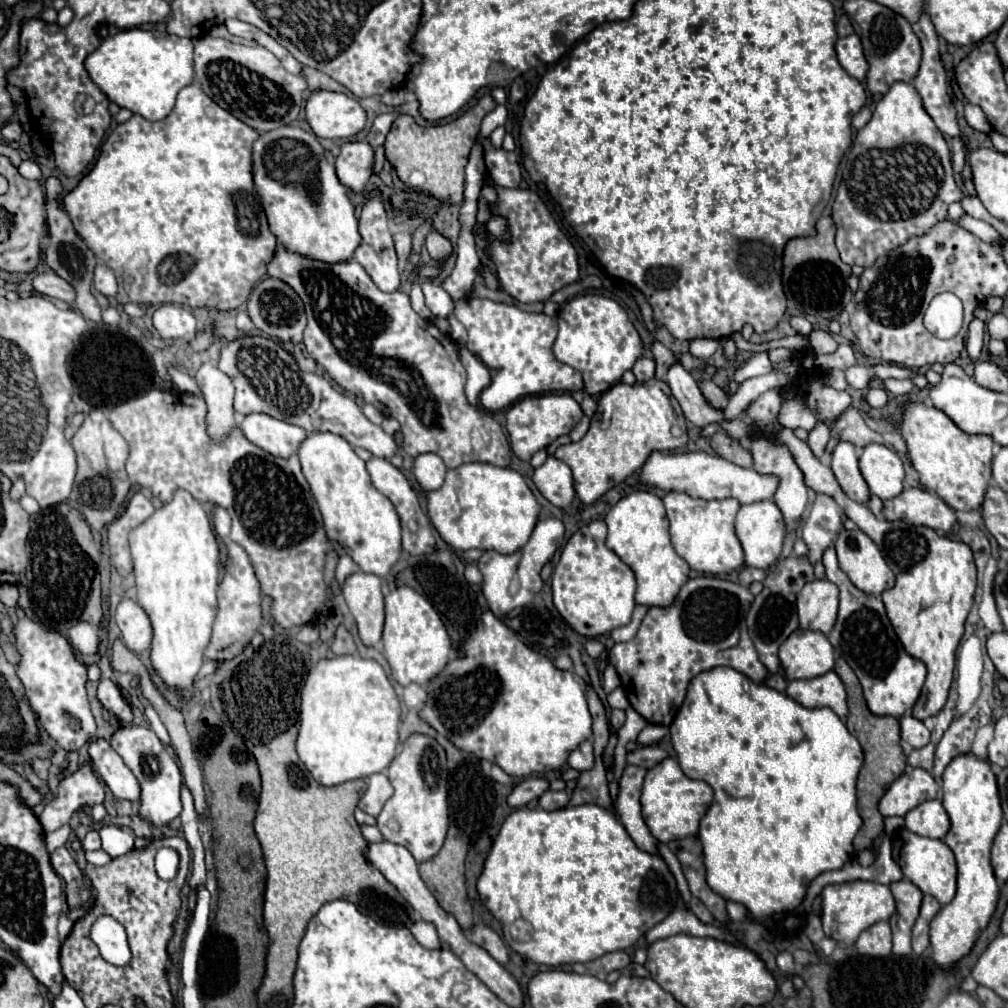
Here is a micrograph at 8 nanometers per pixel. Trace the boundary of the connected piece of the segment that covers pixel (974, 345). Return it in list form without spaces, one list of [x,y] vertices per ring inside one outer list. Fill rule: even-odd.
[[[974,318],[970,322],[970,330],[968,330],[968,340],[966,340],[966,352],[972,360],[978,360],[980,358],[980,352],[982,352],[982,346],[984,346],[984,322]]]

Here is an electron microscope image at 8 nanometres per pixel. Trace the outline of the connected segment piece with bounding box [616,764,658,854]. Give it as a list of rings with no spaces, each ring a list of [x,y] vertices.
[[[632,764],[626,766],[622,780],[620,780],[620,794],[618,794],[616,810],[618,810],[618,816],[624,824],[624,828],[632,836],[632,840],[642,850],[656,854],[658,840],[652,838],[652,834],[650,834],[648,826],[644,824],[642,814],[640,814],[640,792],[642,792],[642,782],[644,782],[646,772],[648,770],[640,768],[640,766],[632,766]]]

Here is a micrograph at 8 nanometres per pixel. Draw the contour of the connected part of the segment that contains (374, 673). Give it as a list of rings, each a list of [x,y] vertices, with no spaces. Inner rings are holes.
[[[336,656],[314,664],[302,688],[300,720],[298,756],[324,786],[384,772],[396,756],[400,702],[376,660]]]

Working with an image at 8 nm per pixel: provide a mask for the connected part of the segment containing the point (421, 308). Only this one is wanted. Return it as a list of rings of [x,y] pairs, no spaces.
[[[414,282],[414,284],[412,284],[412,289],[409,296],[411,306],[419,316],[426,318],[426,320],[432,320],[432,318],[434,318],[434,316],[432,316],[432,312],[426,308],[425,298],[422,293],[420,282]]]

